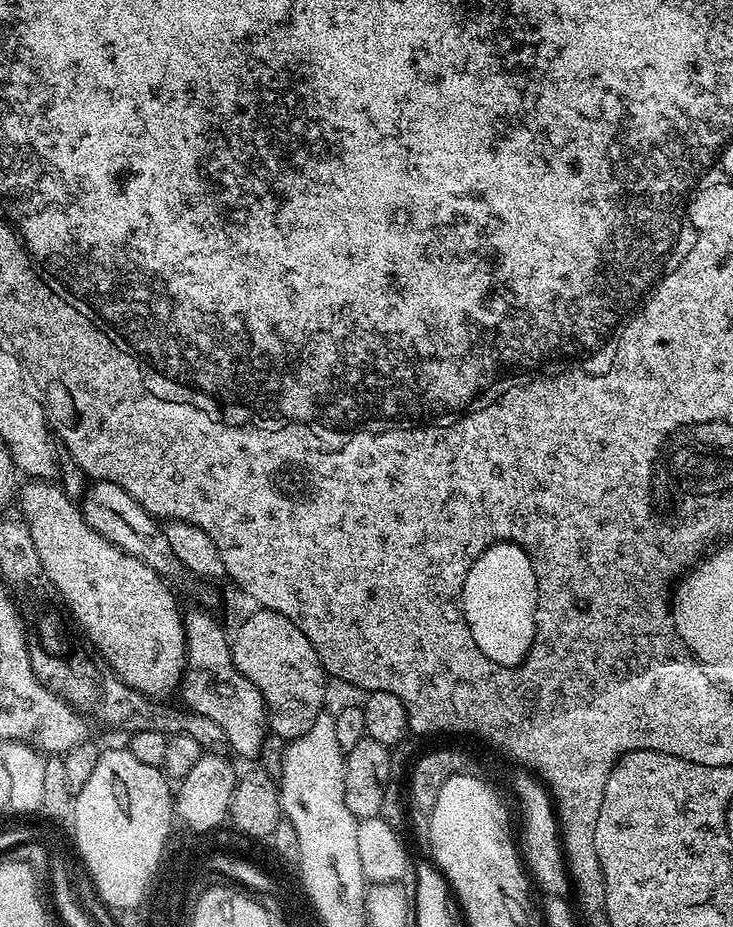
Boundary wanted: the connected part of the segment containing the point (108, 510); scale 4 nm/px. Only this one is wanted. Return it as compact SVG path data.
M97 480L89 485L84 504L82 503L82 511L85 522L95 532L102 534L102 538L106 538L126 554L144 560L146 566L153 568L159 576L173 578L172 576L181 575L185 571L182 562L178 562L157 517L151 516L138 501L130 498L130 494L122 490L122 486L114 486L114 482Z

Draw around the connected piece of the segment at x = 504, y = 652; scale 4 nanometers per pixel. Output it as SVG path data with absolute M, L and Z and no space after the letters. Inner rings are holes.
M507 542L488 547L466 574L460 608L478 650L501 668L515 668L536 637L536 566L527 550Z

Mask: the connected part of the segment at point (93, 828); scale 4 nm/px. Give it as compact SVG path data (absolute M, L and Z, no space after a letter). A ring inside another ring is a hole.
M105 747L98 758L98 766L94 766L94 771L91 772L86 786L82 786L82 790L75 793L70 817L70 823L72 823L73 828L71 831L74 833L74 839L75 842L78 843L79 848L83 848L84 856L87 856L88 864L92 866L96 880L100 883L100 890L104 893L104 896L108 897L108 900L110 900L112 904L134 904L140 899L141 893L144 892L145 885L149 883L148 876L151 876L152 868L157 865L157 857L159 857L161 847L160 844L163 844L165 847L169 845L169 837L174 831L174 825L172 825L172 820L174 824L174 792L171 787L168 789L168 784L170 785L169 777L165 775L159 767L147 765L142 762L141 759L134 758L134 754L132 754L127 747Z

